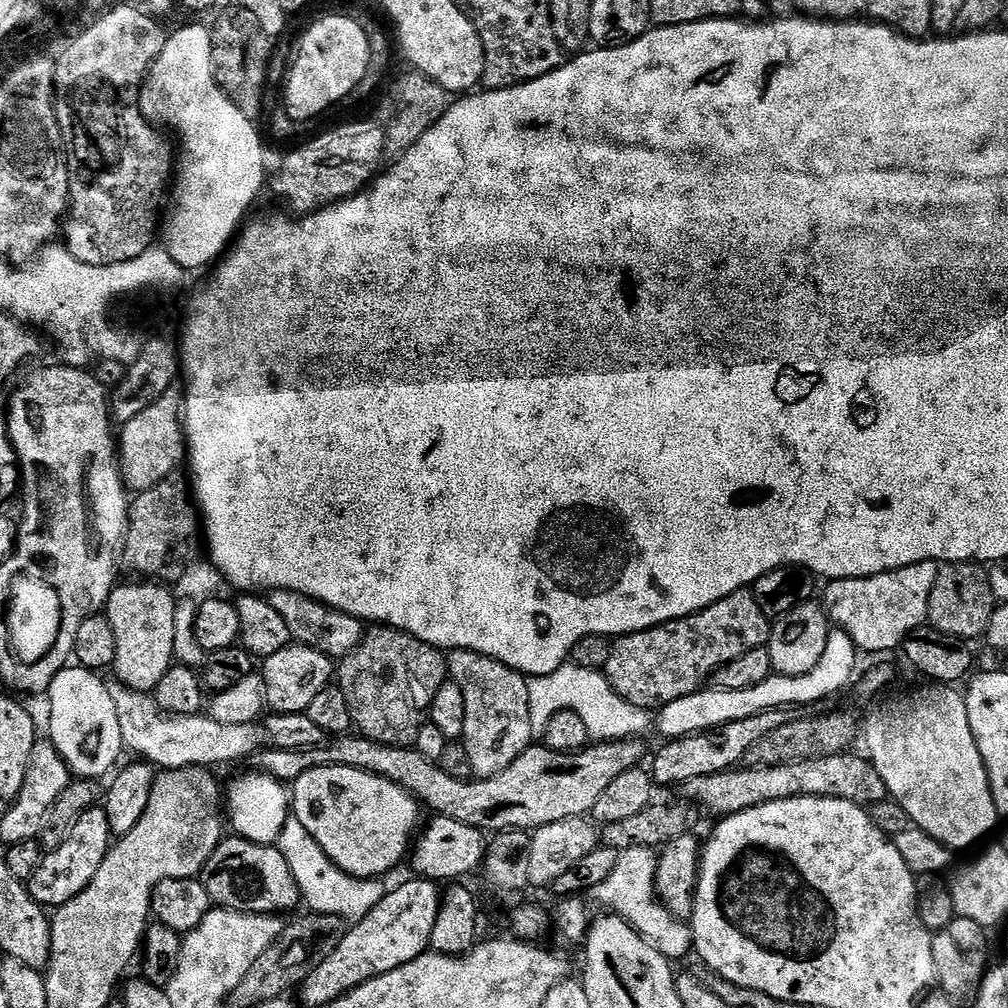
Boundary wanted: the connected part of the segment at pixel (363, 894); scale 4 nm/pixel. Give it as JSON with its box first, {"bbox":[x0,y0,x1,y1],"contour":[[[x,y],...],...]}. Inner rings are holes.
{"bbox":[278,818,386,922],"contour":[[[289,818],[281,831],[278,847],[290,866],[290,874],[294,874],[294,882],[298,884],[301,901],[309,904],[315,914],[330,914],[338,916],[345,922],[355,922],[366,918],[378,902],[382,902],[386,891],[385,881],[380,878],[363,880],[341,870],[334,861],[327,856],[318,842],[295,818]]]}

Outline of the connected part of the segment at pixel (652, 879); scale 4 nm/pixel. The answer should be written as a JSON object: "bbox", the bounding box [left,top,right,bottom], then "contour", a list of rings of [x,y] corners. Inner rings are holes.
{"bbox":[594,848,693,962],"contour":[[[631,848],[620,853],[618,862],[614,862],[614,870],[594,890],[604,904],[609,904],[615,915],[627,920],[631,928],[645,940],[658,954],[668,957],[669,961],[677,962],[687,952],[693,951],[692,930],[685,921],[677,920],[672,912],[661,904],[656,895],[656,861],[657,853],[650,848]]]}

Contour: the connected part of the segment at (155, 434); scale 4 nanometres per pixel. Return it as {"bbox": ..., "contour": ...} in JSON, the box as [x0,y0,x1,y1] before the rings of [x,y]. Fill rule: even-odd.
{"bbox":[118,386,186,494],"contour":[[[173,386],[154,402],[154,406],[146,406],[142,414],[130,418],[130,422],[122,425],[118,432],[118,459],[120,461],[120,473],[124,479],[124,486],[129,493],[139,494],[158,486],[158,482],[169,479],[172,472],[179,464],[186,460],[186,437],[184,434],[184,397],[185,393],[179,387]]]}

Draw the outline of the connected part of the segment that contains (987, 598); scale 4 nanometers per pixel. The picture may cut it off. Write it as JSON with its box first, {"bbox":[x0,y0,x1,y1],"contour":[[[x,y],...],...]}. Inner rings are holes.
{"bbox":[927,562,997,642],"contour":[[[976,562],[945,564],[938,578],[934,578],[934,590],[930,590],[927,623],[942,634],[972,642],[975,636],[983,637],[986,626],[990,626],[990,614],[994,614],[997,603],[994,590],[990,590],[987,567]]]}

